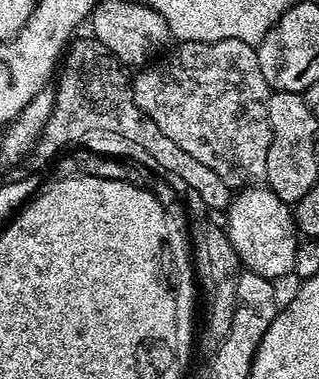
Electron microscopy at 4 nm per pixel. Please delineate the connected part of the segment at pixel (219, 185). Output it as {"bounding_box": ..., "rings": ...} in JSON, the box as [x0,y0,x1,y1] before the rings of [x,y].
{"bounding_box":[28,38,231,212],"rings":[[[74,38],[55,79],[53,112],[28,157],[28,166],[41,169],[37,167],[45,167],[51,161],[53,163],[59,155],[70,149],[97,151],[100,155],[132,161],[150,172],[158,171],[155,172],[158,176],[168,177],[182,188],[201,193],[210,212],[224,212],[231,198],[230,187],[214,170],[207,168],[191,157],[182,146],[171,141],[155,125],[155,121],[141,111],[133,96],[130,76],[125,76],[123,72],[120,60],[97,38]]]}

